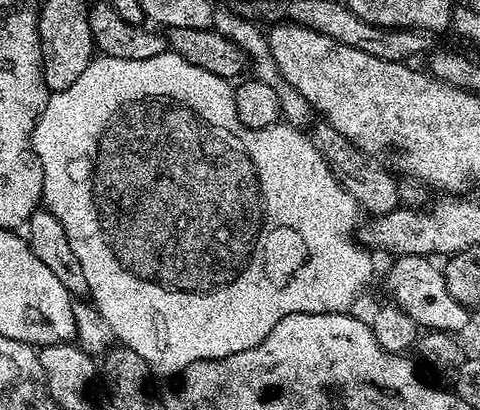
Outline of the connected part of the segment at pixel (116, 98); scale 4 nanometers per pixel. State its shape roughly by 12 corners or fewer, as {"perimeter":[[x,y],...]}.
{"perimeter":[[172,51],[33,128],[88,296],[156,372],[343,313],[357,200]]}

